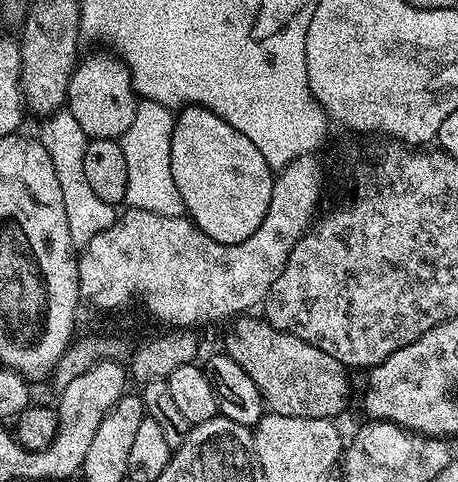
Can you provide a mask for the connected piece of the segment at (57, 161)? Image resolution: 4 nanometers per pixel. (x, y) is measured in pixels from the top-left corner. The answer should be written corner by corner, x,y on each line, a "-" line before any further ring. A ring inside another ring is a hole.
59,111
45,120
40,129
38,140
43,145
46,155
50,155
50,163
54,163
54,175
58,175
58,187
62,187
62,207
66,207
66,227
70,227
70,239
73,246
83,247
98,235
98,231
106,231
115,223
118,216
117,206
106,203
94,195
94,190
86,180
86,170
82,167
82,159
86,159
86,147
90,138
78,127
78,119
67,111

